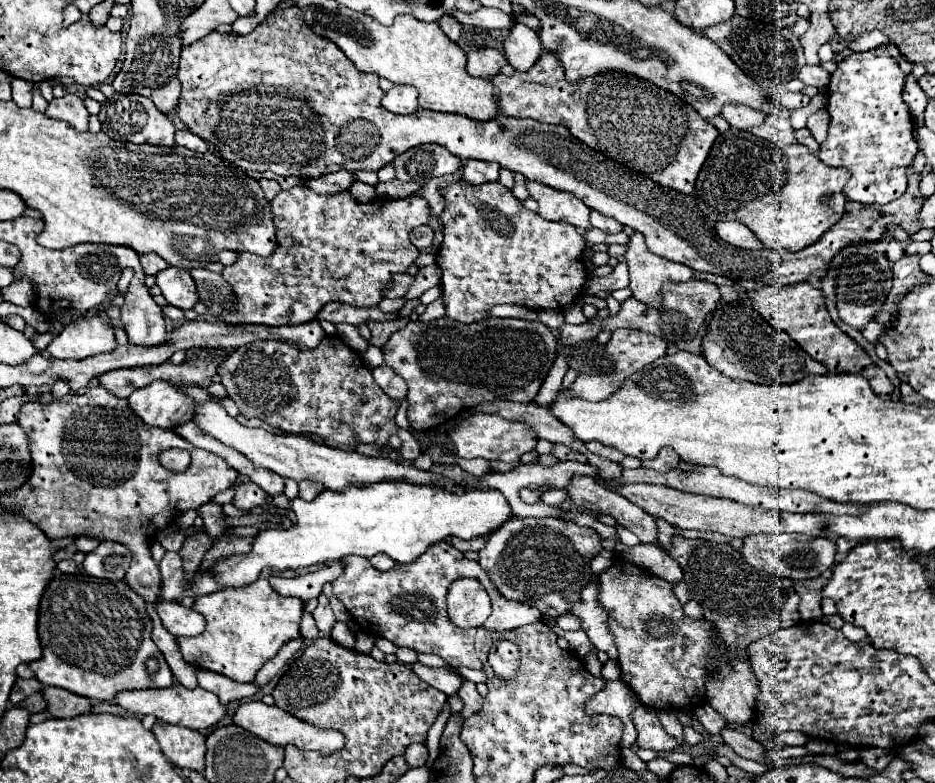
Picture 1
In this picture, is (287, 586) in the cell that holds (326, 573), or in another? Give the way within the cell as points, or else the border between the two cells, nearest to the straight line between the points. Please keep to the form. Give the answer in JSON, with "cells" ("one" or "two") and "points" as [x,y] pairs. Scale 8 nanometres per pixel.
{"cells":"one","points":[[304,581]]}

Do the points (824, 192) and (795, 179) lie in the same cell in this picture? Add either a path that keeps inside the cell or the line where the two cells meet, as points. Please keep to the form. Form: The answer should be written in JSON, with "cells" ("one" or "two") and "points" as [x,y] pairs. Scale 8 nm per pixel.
{"cells":"one","points":[[810,187]]}

